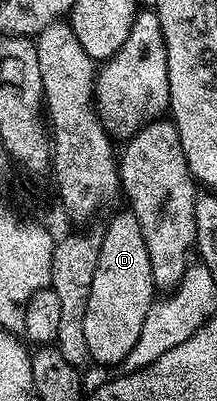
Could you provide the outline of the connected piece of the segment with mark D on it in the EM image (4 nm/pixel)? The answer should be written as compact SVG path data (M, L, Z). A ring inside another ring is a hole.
M128 210L117 212L109 220L109 225L101 232L99 262L95 265L95 279L91 281L91 294L87 298L87 314L83 314L83 334L87 338L89 360L97 366L120 365L135 350L139 334L143 331L143 322L147 310L151 310L155 299L155 285L151 278L151 254L147 254L147 242L139 222Z

